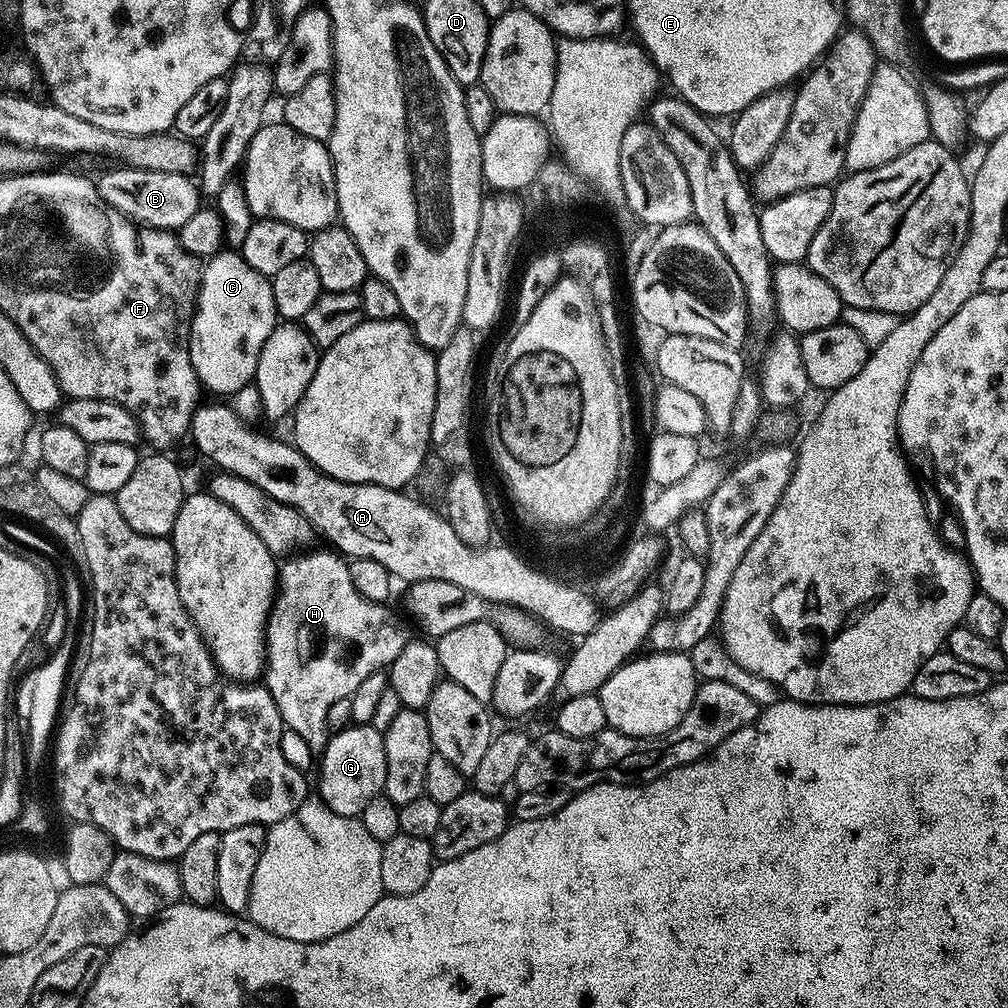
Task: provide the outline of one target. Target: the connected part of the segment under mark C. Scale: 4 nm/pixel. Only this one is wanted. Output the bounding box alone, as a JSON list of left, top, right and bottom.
[188,251,277,394]

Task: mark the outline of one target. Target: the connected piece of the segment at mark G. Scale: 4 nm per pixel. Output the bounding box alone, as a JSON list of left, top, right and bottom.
[318,724,386,817]

